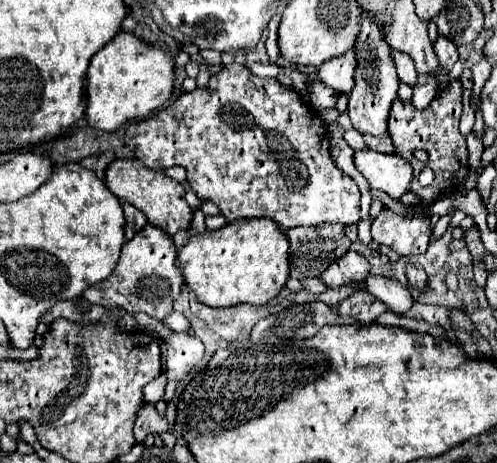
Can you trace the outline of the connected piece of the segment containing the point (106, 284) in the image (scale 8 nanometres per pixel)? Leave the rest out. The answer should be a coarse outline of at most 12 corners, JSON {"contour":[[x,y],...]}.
{"contour":[[148,223],[112,275],[82,297],[106,309],[172,313],[176,245]]}

